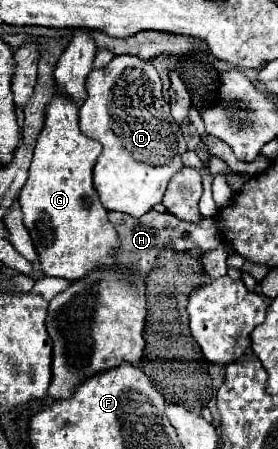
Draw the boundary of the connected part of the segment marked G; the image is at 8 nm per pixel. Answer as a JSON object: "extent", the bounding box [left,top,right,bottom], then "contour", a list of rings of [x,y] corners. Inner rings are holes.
{"extent":[19,95,127,283],"contour":[[[53,95],[35,145],[27,183],[19,193],[23,225],[37,249],[41,271],[49,277],[67,279],[69,283],[83,279],[93,269],[115,269],[121,275],[127,271],[127,267],[115,259],[119,237],[93,187],[91,175],[101,153],[101,143],[81,133],[77,111],[77,103],[67,95]]]}

